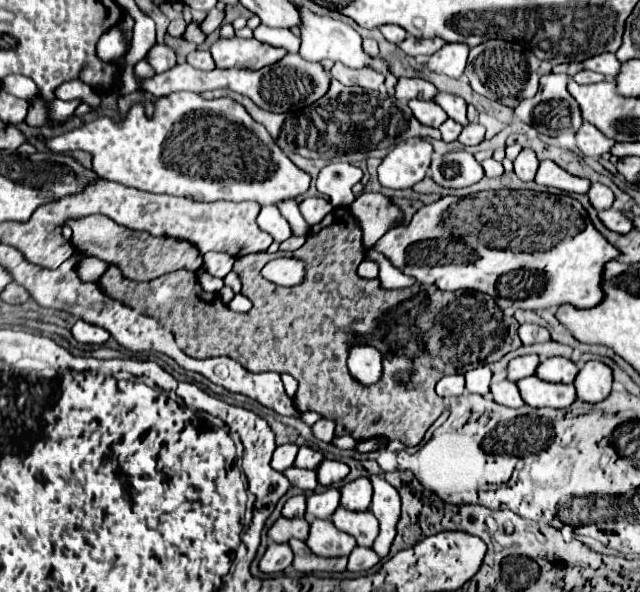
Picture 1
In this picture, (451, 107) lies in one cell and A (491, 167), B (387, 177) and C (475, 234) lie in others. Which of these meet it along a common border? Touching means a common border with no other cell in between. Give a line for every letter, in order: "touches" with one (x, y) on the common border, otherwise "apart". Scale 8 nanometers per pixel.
A: apart
B: apart
C: apart

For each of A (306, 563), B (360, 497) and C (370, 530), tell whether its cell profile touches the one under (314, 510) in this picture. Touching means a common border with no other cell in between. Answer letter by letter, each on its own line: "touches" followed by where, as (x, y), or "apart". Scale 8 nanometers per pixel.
A: apart
B: touches (340, 497)
C: touches (334, 512)

